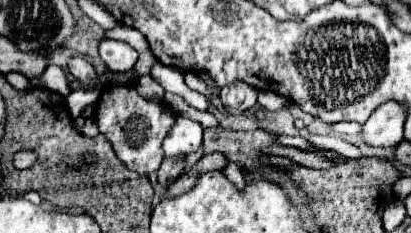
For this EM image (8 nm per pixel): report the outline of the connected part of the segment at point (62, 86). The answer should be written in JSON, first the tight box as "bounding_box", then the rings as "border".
{"bounding_box":[43,64,71,96],"border":[[[57,64],[47,66],[47,70],[43,72],[43,82],[45,82],[45,86],[47,86],[51,92],[55,92],[55,94],[61,94],[61,96],[69,96],[69,94],[71,94],[69,80],[67,80],[63,68],[57,66]]]}

